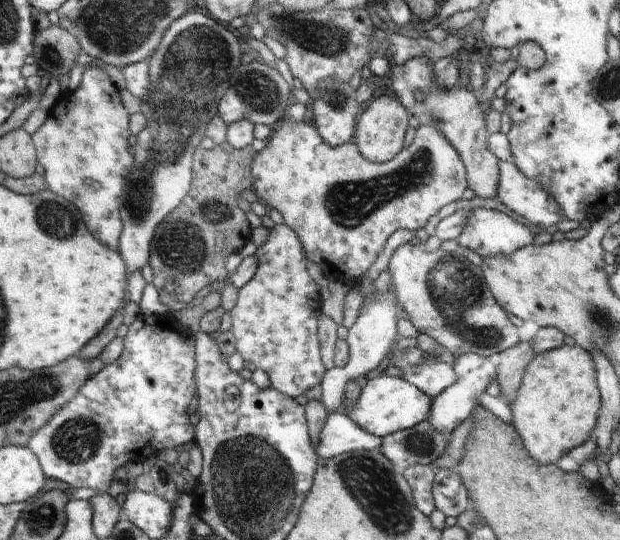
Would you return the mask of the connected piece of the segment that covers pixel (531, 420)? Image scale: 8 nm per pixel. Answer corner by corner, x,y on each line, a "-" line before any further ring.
562,344
556,349
538,353
530,360
524,371
518,395
512,401
512,425
517,428
522,441
533,456
542,465
554,465
563,455
574,447
581,446
590,438
601,409
600,391
596,381
595,365
589,352
576,345

